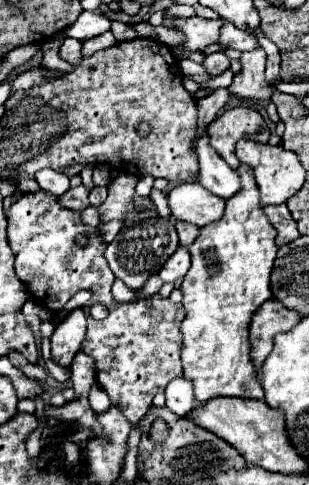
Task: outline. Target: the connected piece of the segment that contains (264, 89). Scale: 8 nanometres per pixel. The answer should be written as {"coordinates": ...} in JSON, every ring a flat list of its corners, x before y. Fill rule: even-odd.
{"coordinates":[[262,48,242,54,242,72,234,76,230,84,230,94,238,100,270,100,272,86,264,76,266,52]]}

